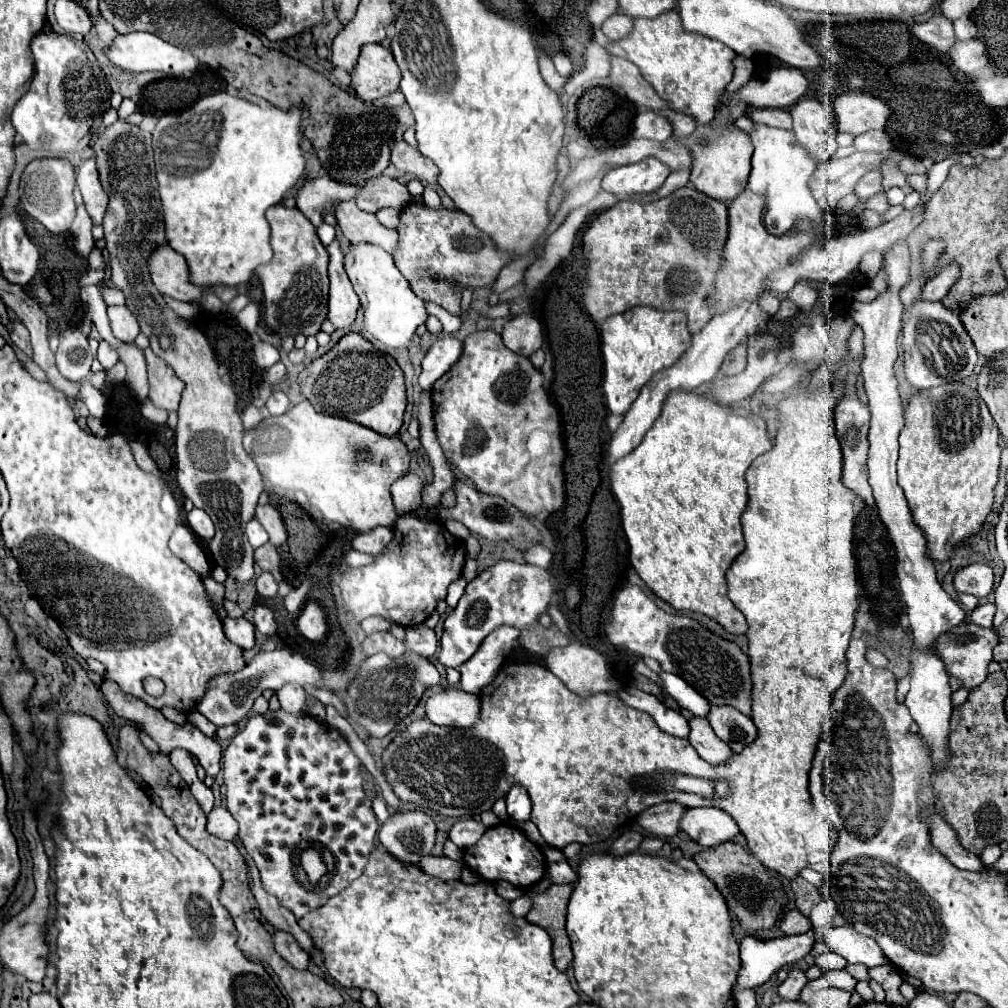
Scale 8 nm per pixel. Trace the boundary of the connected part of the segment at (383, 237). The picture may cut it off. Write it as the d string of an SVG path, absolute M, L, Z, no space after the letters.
M355 199L341 201L333 209L335 209L337 225L341 227L343 235L351 243L369 241L369 243L381 245L389 253L393 253L393 249L397 247L397 233L393 229L387 229L387 227L379 225L377 223L377 217L373 213L361 211L355 205Z

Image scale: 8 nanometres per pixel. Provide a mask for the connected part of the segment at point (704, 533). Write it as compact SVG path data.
M673 391L665 405L661 415L657 417L657 421L653 423L653 427L645 433L643 441L629 453L625 455L621 461L617 461L611 467L611 489L615 499L621 505L621 525L623 531L627 535L627 543L629 543L629 561L633 565L633 569L637 571L637 575L647 583L647 587L663 601L667 601L671 607L675 609L685 609L685 611L697 611L703 613L711 619L715 619L717 623L721 623L725 627L727 633L733 635L745 635L747 633L747 621L743 617L743 613L731 605L731 599L727 597L727 581L725 581L725 573L731 567L731 561L735 561L735 557L745 549L745 541L743 541L743 533L741 533L741 523L739 517L747 507L747 485L745 485L745 471L747 467L753 463L755 457L767 453L773 447L773 443L767 437L767 427L765 421L759 415L753 415L751 411L739 409L739 407L727 407L727 405L717 405L711 403L707 397L703 395L695 395L695 393L687 393L687 391Z

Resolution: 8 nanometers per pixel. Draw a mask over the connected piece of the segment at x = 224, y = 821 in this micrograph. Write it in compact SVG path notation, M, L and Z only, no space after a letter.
M217 805L207 813L207 831L215 837L235 841L237 839L237 821L231 817L231 813Z

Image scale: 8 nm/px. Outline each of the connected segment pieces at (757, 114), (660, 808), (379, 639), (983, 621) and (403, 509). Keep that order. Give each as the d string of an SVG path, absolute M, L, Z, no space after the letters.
M755 109L751 111L751 119L755 123L763 123L769 127L791 129L791 113L787 109Z
M659 803L645 809L637 823L653 837L671 837L679 831L679 819L683 815L683 805L679 803Z
M375 631L375 633L371 633L365 639L363 649L365 649L367 657L371 657L373 653L379 653L379 651L389 653L391 657L401 657L407 651L405 643L399 641L399 639L395 639L389 631Z
M995 603L979 605L971 613L971 621L977 623L979 627L991 627L993 625L993 617L995 617Z
M411 473L403 475L401 479L393 483L391 493L393 493L393 503L399 515L411 513L421 505L421 495L419 495L421 489L423 489L423 481Z

